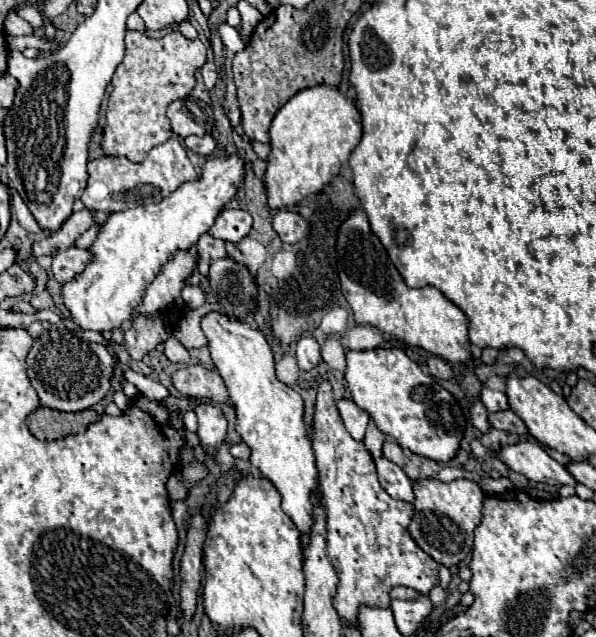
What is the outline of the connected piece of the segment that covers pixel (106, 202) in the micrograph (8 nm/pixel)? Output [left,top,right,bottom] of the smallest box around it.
[81,139,199,213]

